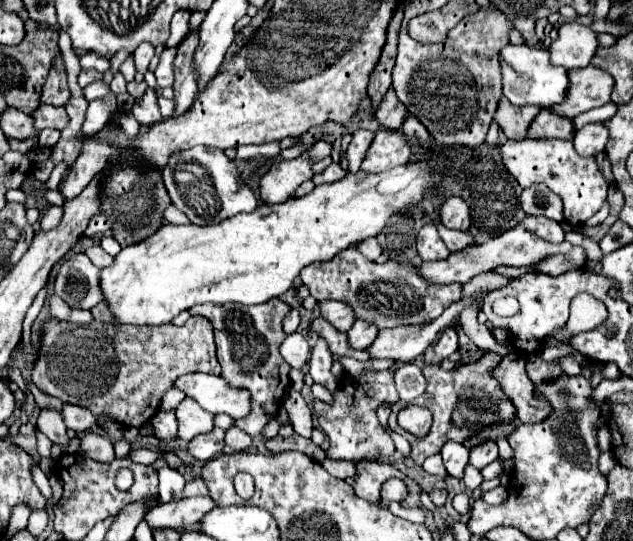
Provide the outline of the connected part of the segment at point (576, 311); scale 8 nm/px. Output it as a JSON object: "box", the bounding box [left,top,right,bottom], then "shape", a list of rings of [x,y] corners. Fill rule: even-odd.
{"box":[549,293,607,343],"shape":[[[581,293],[573,299],[573,315],[569,317],[569,323],[563,329],[551,333],[549,337],[557,339],[561,343],[569,343],[569,339],[573,335],[577,335],[581,331],[591,331],[597,325],[601,325],[605,321],[605,317],[607,317],[605,305],[601,301],[597,303],[595,297],[589,297],[587,293]]]}

